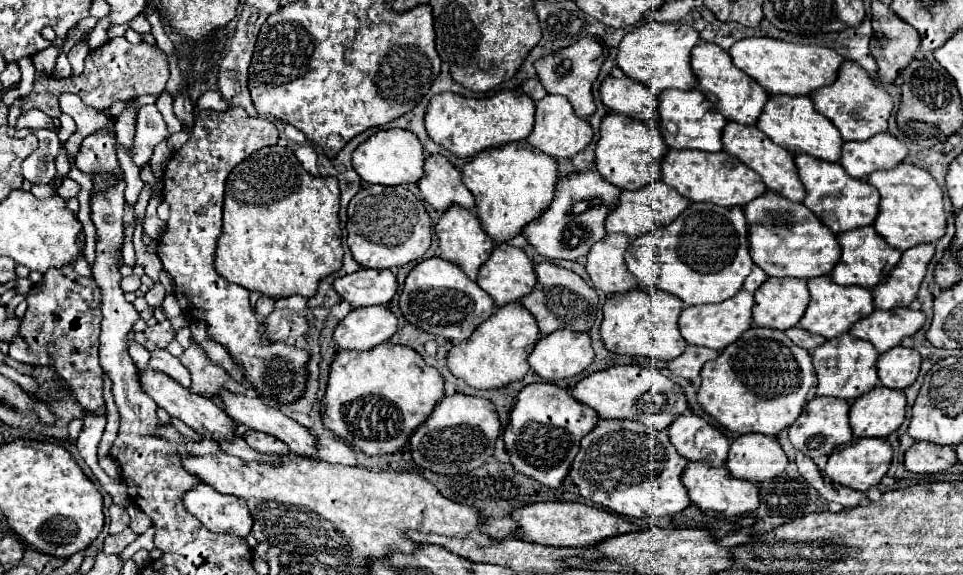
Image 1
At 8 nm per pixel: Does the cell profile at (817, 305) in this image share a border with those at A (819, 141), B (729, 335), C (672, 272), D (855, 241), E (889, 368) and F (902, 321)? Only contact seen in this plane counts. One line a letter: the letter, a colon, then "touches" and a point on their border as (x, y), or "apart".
A: apart
B: apart
C: apart
D: touches (849, 284)
E: apart
F: touches (861, 318)

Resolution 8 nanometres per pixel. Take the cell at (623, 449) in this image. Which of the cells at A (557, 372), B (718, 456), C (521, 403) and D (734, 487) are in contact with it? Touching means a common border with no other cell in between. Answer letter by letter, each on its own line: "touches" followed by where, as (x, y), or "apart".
A: apart
B: touches (674, 446)
C: touches (579, 447)
D: touches (684, 485)

